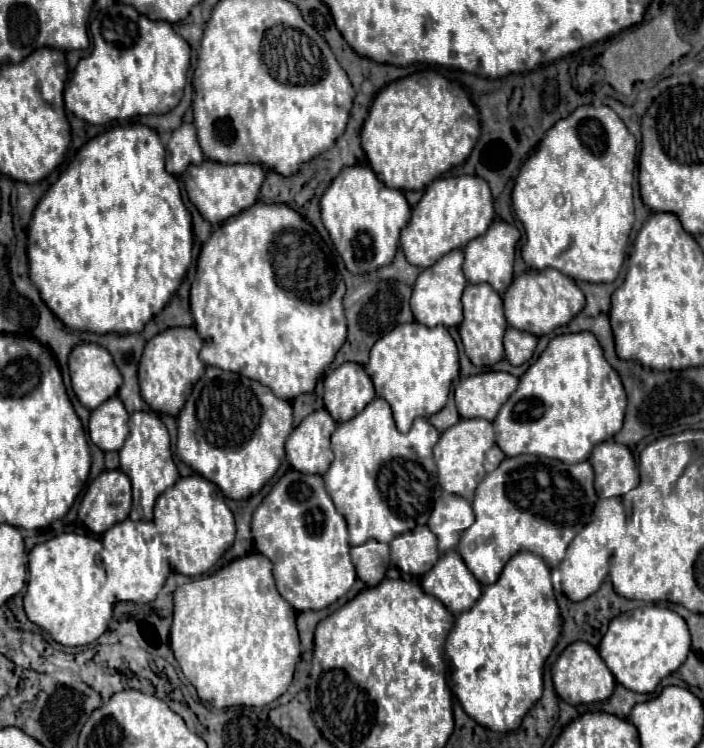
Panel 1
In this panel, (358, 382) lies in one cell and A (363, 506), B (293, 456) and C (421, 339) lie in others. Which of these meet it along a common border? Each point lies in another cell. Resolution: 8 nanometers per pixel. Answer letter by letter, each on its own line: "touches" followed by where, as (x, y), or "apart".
A: touches (358, 413)
B: touches (330, 416)
C: touches (370, 379)

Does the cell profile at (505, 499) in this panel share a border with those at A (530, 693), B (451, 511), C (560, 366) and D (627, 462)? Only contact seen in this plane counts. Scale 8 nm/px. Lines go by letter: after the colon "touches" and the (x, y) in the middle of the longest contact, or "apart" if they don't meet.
A: touches (517, 553)
B: touches (468, 526)
C: touches (546, 458)
D: touches (593, 478)

